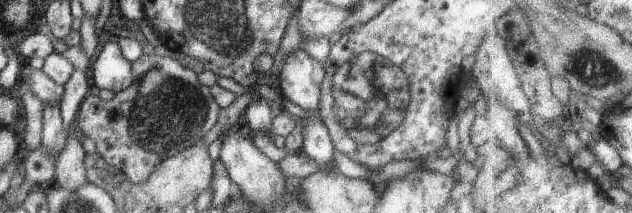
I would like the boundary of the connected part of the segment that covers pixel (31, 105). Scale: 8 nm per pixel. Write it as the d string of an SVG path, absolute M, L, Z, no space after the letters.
M23 82L20 93L21 100L26 112L26 135L25 142L27 148L33 151L41 144L43 129L43 108L44 103L29 89L29 86Z

